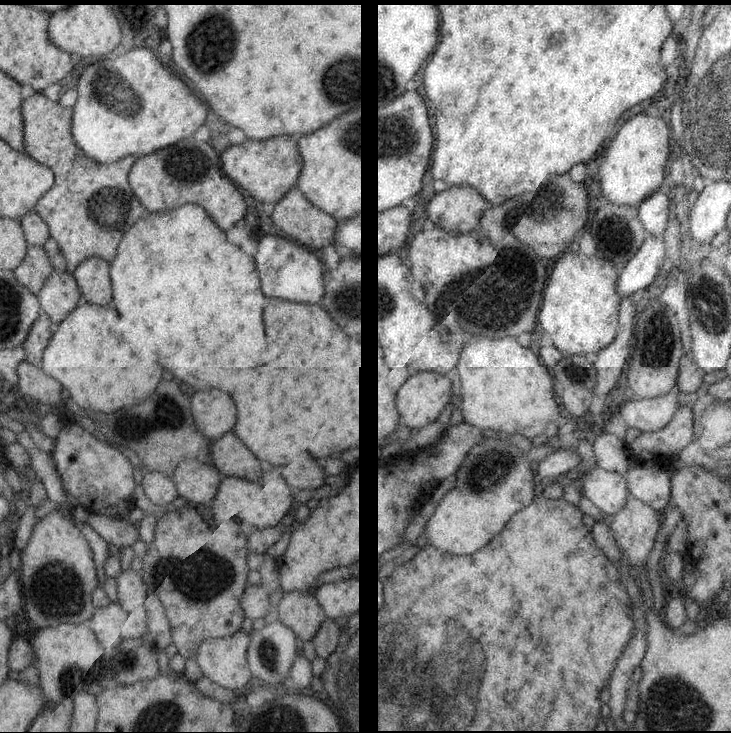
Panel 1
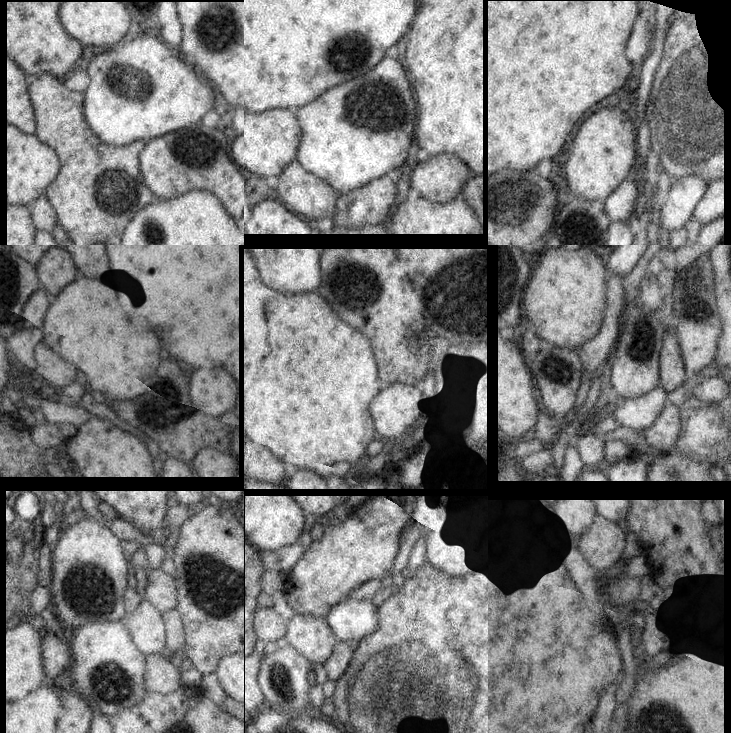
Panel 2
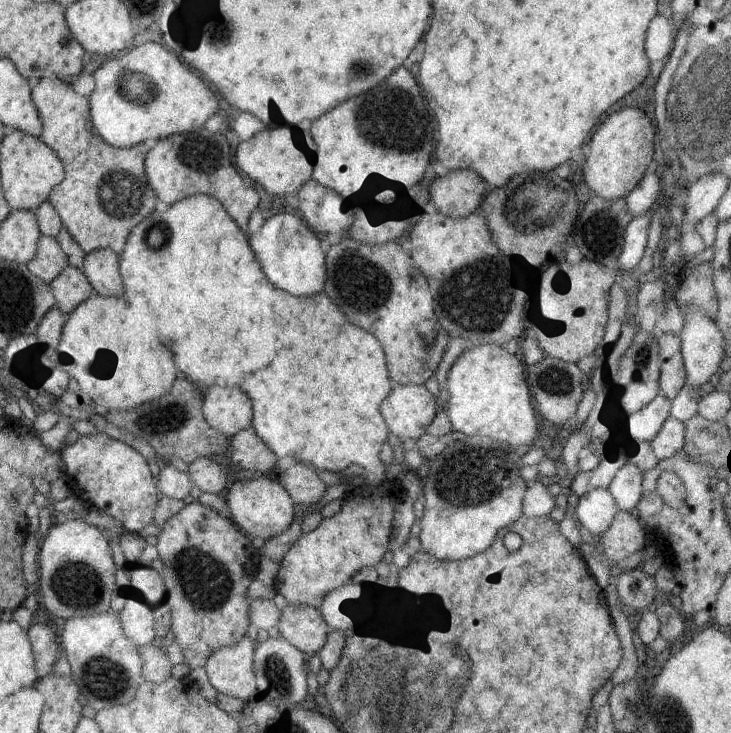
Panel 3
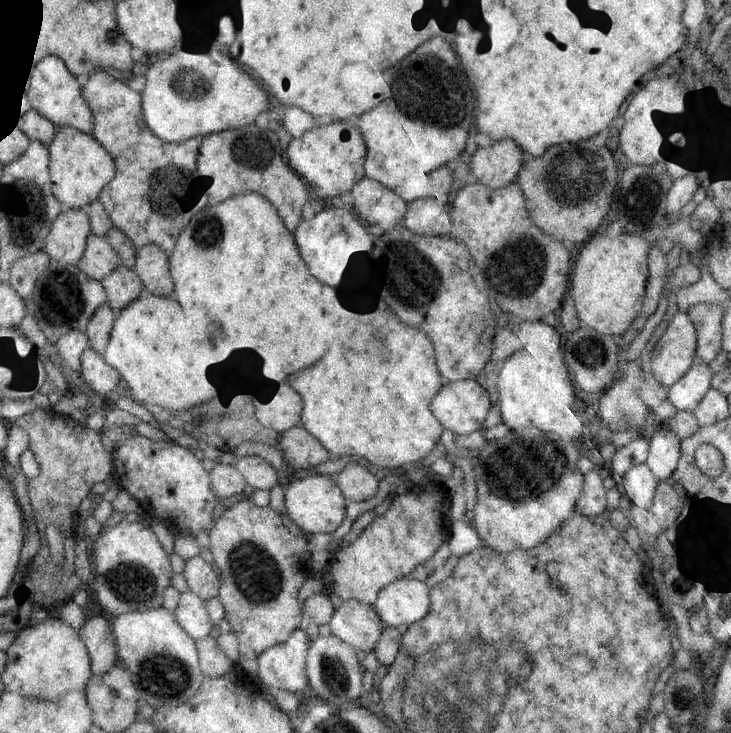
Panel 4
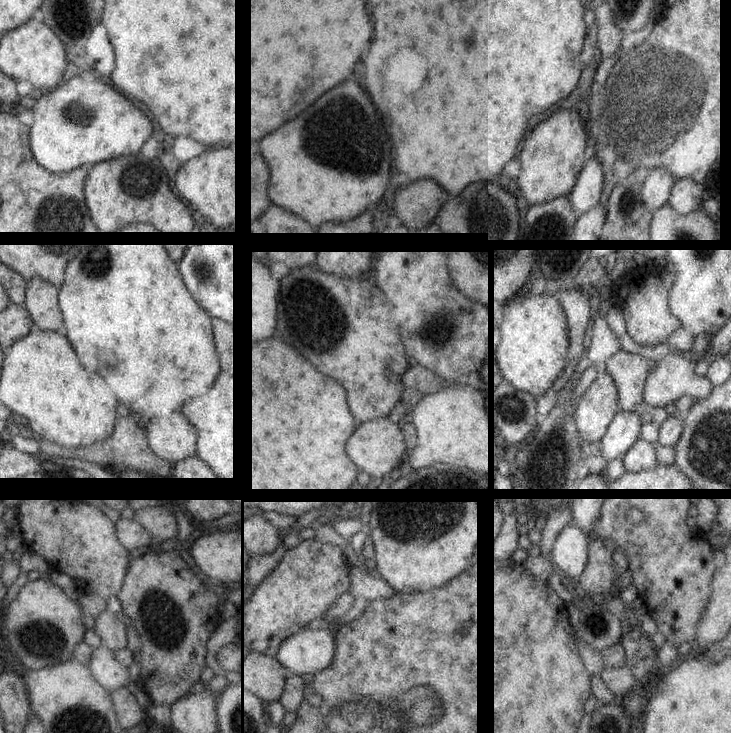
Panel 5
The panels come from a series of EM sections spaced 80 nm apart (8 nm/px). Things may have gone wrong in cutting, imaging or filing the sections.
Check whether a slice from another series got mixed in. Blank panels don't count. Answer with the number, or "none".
none

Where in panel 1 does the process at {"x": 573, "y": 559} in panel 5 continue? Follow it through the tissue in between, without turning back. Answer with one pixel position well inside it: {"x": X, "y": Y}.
{"x": 606, "y": 488}

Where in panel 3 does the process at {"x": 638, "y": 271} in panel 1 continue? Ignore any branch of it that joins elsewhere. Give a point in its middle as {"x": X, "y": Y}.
{"x": 636, "y": 232}

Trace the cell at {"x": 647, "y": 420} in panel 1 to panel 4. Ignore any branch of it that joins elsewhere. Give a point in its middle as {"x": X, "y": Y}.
{"x": 685, "y": 396}

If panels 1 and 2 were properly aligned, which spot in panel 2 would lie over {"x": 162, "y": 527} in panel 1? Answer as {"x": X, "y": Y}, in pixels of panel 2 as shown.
{"x": 191, "y": 526}

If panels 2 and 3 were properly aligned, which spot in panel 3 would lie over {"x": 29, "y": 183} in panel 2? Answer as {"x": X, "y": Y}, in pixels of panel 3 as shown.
{"x": 32, "y": 186}

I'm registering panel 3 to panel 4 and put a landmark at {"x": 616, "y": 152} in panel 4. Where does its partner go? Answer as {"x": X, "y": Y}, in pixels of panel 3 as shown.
{"x": 580, "y": 180}

